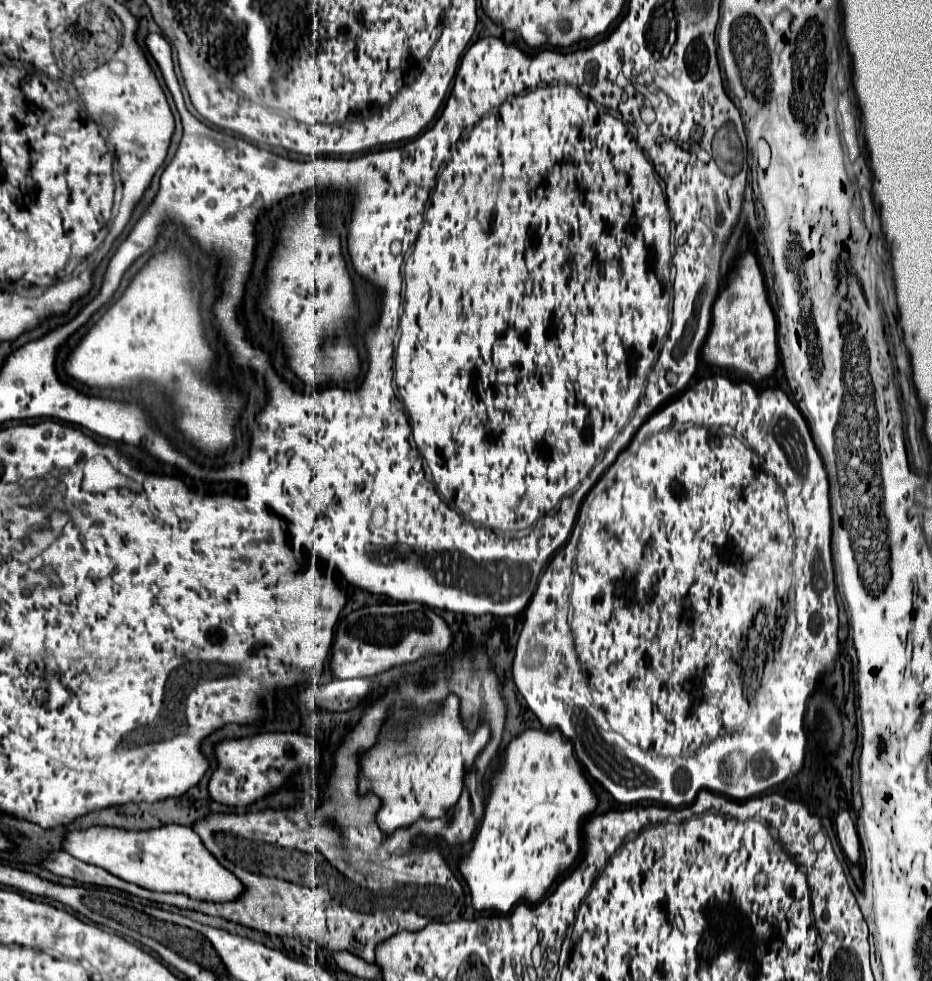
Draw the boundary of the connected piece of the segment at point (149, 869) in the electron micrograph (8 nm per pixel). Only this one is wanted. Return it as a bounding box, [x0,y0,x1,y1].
[62,825,242,903]

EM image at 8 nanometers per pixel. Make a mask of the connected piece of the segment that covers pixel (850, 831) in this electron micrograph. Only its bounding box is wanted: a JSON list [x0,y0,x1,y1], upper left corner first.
[836,809,860,863]

